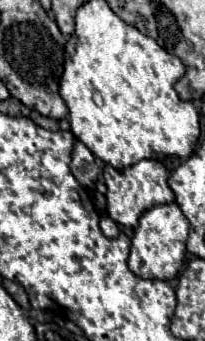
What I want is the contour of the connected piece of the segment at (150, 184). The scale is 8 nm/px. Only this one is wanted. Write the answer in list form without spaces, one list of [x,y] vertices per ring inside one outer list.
[[[141,160],[123,172],[105,166],[105,184],[107,184],[107,214],[125,228],[137,228],[139,218],[159,204],[171,204],[175,200],[171,188],[167,186],[167,170],[157,160]]]

